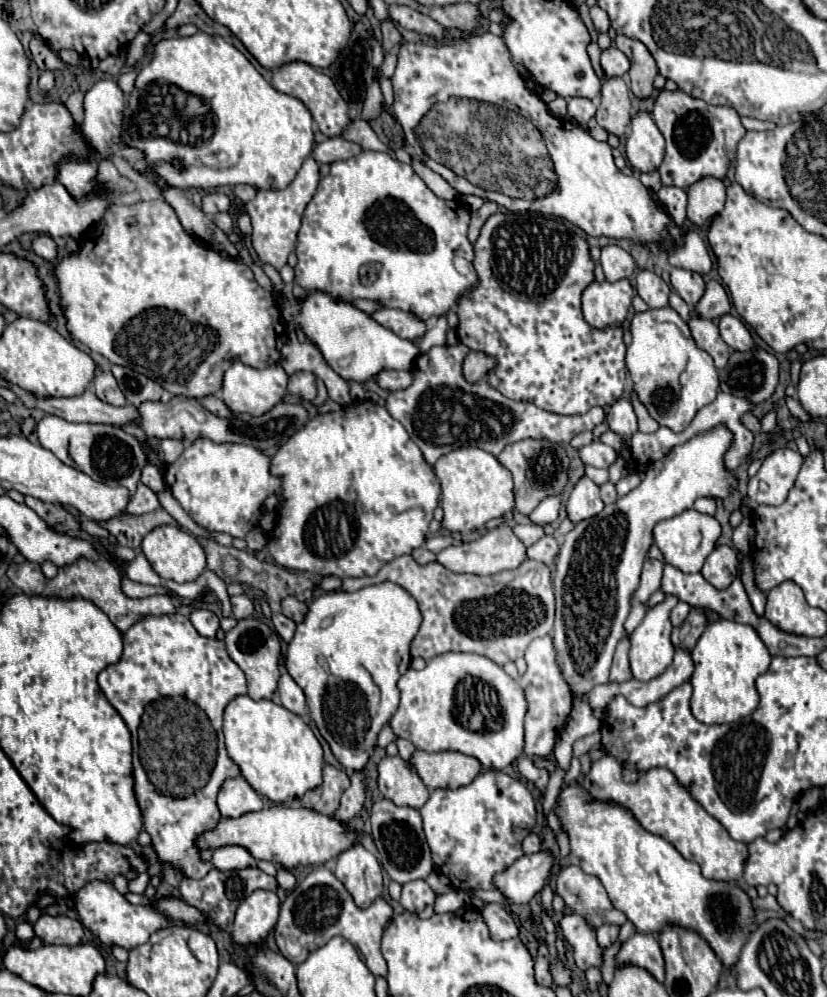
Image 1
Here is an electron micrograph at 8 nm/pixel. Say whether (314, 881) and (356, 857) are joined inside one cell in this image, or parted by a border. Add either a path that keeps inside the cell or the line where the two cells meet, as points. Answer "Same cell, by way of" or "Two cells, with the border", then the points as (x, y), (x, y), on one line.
Two cells, with the border (333, 868), (335, 876), (347, 888), (359, 908), (368, 908), (377, 898), (383, 896)

